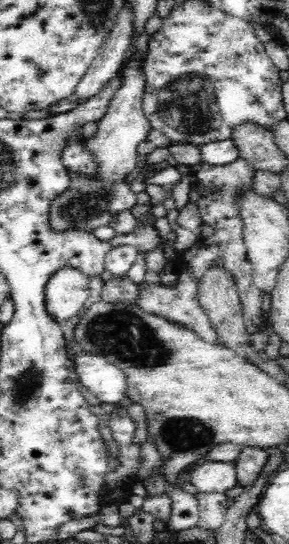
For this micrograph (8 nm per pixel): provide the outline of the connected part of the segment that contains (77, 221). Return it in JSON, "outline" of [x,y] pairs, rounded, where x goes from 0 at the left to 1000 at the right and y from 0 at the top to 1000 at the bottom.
{"outline":[[[481,96],[429,123],[426,154],[419,154],[419,160],[388,178],[374,193],[370,208],[339,224],[336,244],[311,254],[287,256],[298,270],[308,272],[311,285],[322,287],[325,313],[315,313],[301,320],[253,318],[249,313],[232,314],[228,322],[239,324],[239,347],[225,347],[211,358],[197,358],[176,369],[176,377],[170,377],[170,419],[197,423],[197,426],[239,425],[246,419],[256,425],[322,426],[336,417],[377,414],[391,392],[412,392],[474,377],[474,357],[453,351],[453,344],[446,342],[450,333],[439,325],[453,314],[495,309],[474,296],[474,267],[488,259],[502,259],[516,248],[516,241],[529,237],[529,232],[509,221],[491,200],[491,178],[495,171],[502,171],[502,129],[495,123],[498,118],[488,116],[488,101]]]}

